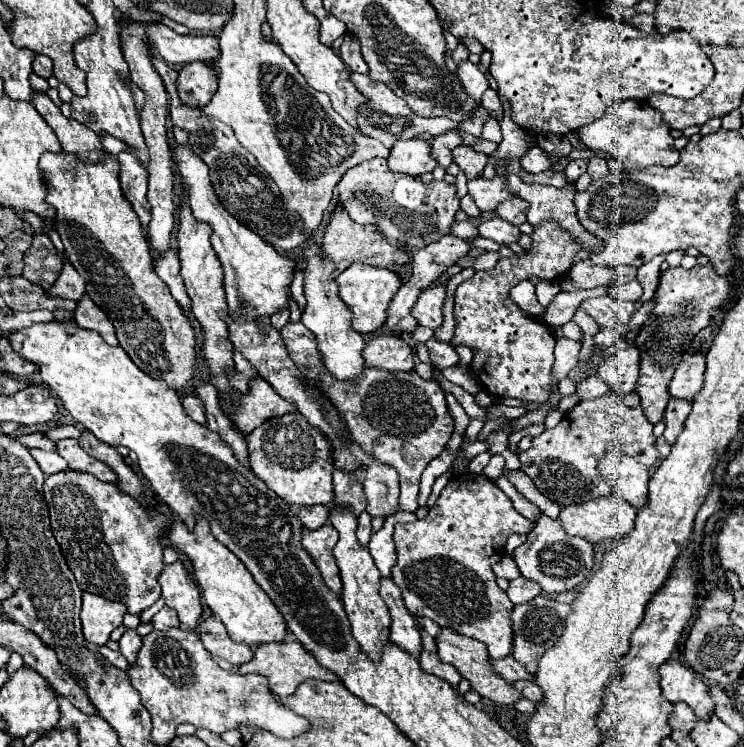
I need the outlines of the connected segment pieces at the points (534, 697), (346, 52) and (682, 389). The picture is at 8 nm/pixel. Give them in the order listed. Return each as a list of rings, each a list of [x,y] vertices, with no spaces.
[[[516,682],[514,686],[524,694],[524,698],[532,700],[536,706],[542,704],[542,700],[544,700],[544,692],[542,692],[542,688],[540,688],[538,684],[534,684],[534,682]]]
[[[346,32],[344,36],[344,44],[340,48],[340,58],[348,64],[348,68],[352,72],[360,72],[360,74],[368,74],[368,66],[360,54],[360,42],[356,38],[356,34]]]
[[[694,352],[692,356],[684,358],[676,366],[676,372],[670,380],[670,386],[668,386],[670,396],[692,400],[704,384],[704,370],[706,370],[706,360],[702,352]]]

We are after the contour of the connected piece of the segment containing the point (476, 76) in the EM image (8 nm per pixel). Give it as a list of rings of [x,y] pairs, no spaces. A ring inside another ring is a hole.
[[[460,62],[456,74],[460,76],[466,92],[476,98],[476,102],[480,102],[482,94],[488,90],[488,78],[478,70],[478,66],[474,66],[472,62]]]

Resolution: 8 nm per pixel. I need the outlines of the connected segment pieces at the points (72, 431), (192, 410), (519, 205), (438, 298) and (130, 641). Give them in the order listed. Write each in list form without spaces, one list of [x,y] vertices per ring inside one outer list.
[[[56,426],[56,428],[48,430],[46,436],[52,438],[52,440],[62,440],[62,438],[76,438],[76,440],[78,440],[80,430],[74,428],[74,426]]]
[[[186,396],[182,400],[184,404],[184,410],[188,416],[194,418],[194,422],[198,424],[206,424],[206,412],[204,412],[204,406],[202,406],[202,400],[198,400],[196,396]]]
[[[512,198],[512,200],[502,202],[502,204],[496,208],[496,214],[498,214],[502,220],[520,226],[520,224],[526,222],[526,208],[528,208],[528,202],[526,202],[526,200]]]
[[[440,284],[430,286],[428,290],[424,290],[424,294],[418,296],[412,316],[418,320],[418,324],[436,330],[444,322],[444,314],[442,314],[444,300],[446,300],[446,286]]]
[[[126,630],[122,634],[122,638],[120,638],[120,652],[126,656],[128,664],[136,662],[136,654],[138,654],[140,646],[142,646],[142,638],[138,636],[136,630]]]

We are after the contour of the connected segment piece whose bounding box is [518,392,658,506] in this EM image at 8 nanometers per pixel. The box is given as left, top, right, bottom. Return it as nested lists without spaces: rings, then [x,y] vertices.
[[[606,392],[602,398],[584,400],[576,404],[562,422],[532,438],[532,448],[520,452],[520,470],[532,478],[536,488],[560,506],[572,506],[578,502],[590,502],[602,496],[612,496],[614,490],[598,472],[598,462],[606,452],[630,454],[644,466],[654,466],[658,460],[656,438],[652,424],[646,422],[640,408],[640,396],[636,392],[622,396]]]

